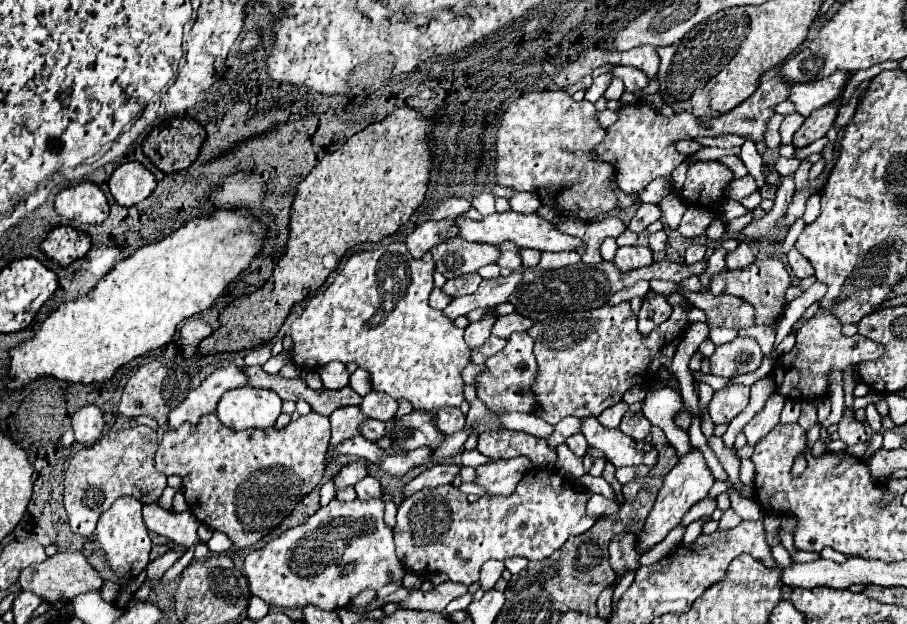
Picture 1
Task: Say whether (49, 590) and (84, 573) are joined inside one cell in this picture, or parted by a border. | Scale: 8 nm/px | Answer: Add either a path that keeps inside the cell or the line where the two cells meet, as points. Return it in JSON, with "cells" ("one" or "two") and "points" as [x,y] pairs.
{"cells":"one","points":[[67,578]]}

